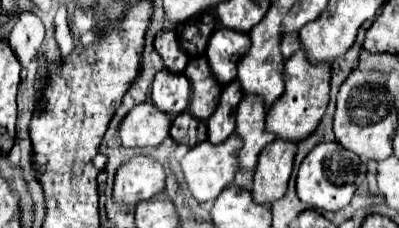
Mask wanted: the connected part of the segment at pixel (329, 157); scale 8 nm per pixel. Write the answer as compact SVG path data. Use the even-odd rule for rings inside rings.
M324 142L324 144L318 144L302 160L300 170L298 170L298 178L296 178L296 192L298 192L298 198L306 206L336 212L352 200L356 188L364 182L364 178L366 178L366 166L354 152L346 150L338 142Z

